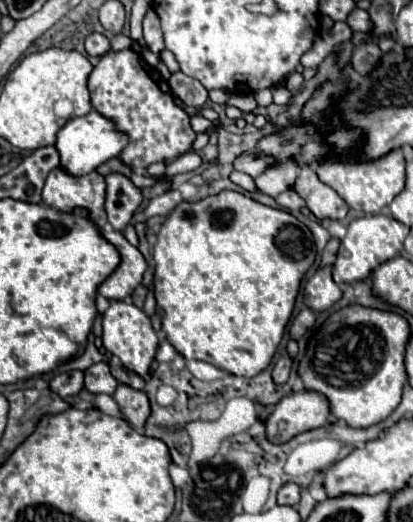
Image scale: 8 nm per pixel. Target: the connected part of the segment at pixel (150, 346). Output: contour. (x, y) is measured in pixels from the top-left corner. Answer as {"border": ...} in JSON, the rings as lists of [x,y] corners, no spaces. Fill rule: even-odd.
{"border":[[[111,301],[109,309],[103,313],[103,347],[107,351],[117,355],[127,369],[145,377],[155,361],[157,345],[159,339],[151,327],[151,321],[139,307],[127,301]]]}

